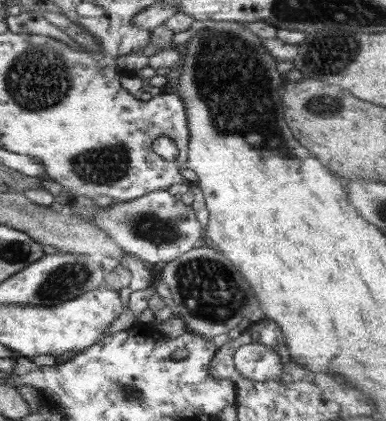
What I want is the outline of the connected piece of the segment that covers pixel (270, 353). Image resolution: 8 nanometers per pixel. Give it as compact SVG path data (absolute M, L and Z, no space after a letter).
M259 343L242 346L234 359L238 373L255 382L277 380L284 373L282 357L277 351Z

